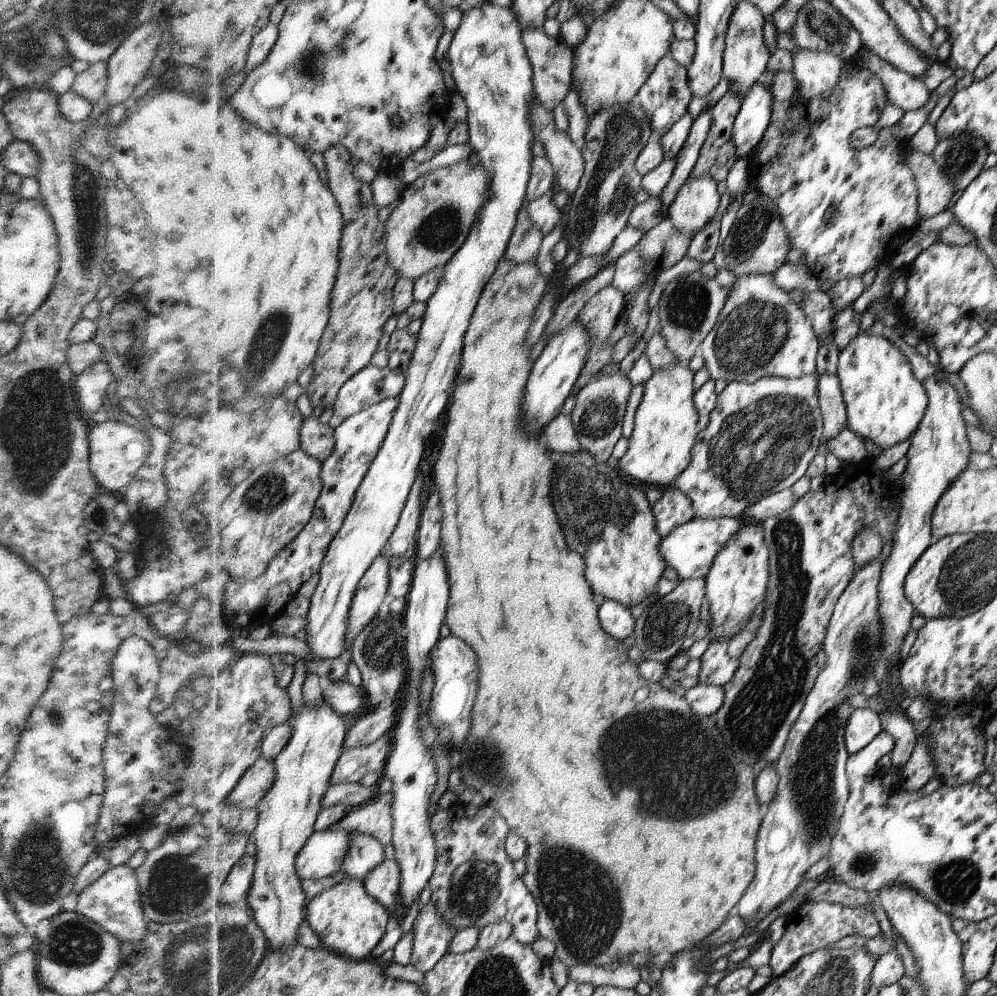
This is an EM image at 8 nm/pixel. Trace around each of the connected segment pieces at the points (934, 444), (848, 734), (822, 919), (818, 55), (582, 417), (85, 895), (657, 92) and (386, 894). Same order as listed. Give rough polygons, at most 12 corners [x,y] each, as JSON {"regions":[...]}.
{"regions":[[[954,386],[910,438],[900,520],[881,570],[882,657],[901,664],[917,615],[905,581],[932,544],[933,510],[971,462]],[[856,708],[845,730],[850,756],[868,746],[884,730],[870,708]],[[804,901],[771,950],[772,978],[844,936],[883,934],[872,908]],[[791,51],[799,101],[833,89],[843,60],[834,53]],[[624,373],[581,388],[570,415],[599,463],[612,457],[633,390]],[[135,870],[103,872],[77,912],[119,942],[147,933]],[[662,57],[636,100],[660,140],[688,112],[687,67]],[[396,858],[371,870],[364,882],[369,893],[396,920],[402,869]]]}

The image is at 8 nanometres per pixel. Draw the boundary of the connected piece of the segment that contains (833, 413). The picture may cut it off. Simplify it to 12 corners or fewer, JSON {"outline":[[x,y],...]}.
{"outline":[[819,375],[828,443],[847,428],[839,378]]}

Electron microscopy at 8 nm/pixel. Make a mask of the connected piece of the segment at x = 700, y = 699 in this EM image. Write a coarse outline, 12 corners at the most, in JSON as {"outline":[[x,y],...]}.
{"outline":[[698,683],[684,694],[694,714],[715,715],[724,687]]}

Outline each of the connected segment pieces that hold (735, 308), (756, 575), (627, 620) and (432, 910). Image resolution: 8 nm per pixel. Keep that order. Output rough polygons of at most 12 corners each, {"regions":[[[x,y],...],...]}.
{"regions":[[[773,275],[738,277],[701,344],[715,381],[816,372],[817,334]],[[756,522],[734,534],[705,576],[714,639],[762,611],[769,547]],[[600,601],[600,621],[615,639],[626,641],[636,628],[630,607]],[[433,898],[414,926],[413,965],[428,973],[451,951],[459,930]]]}

